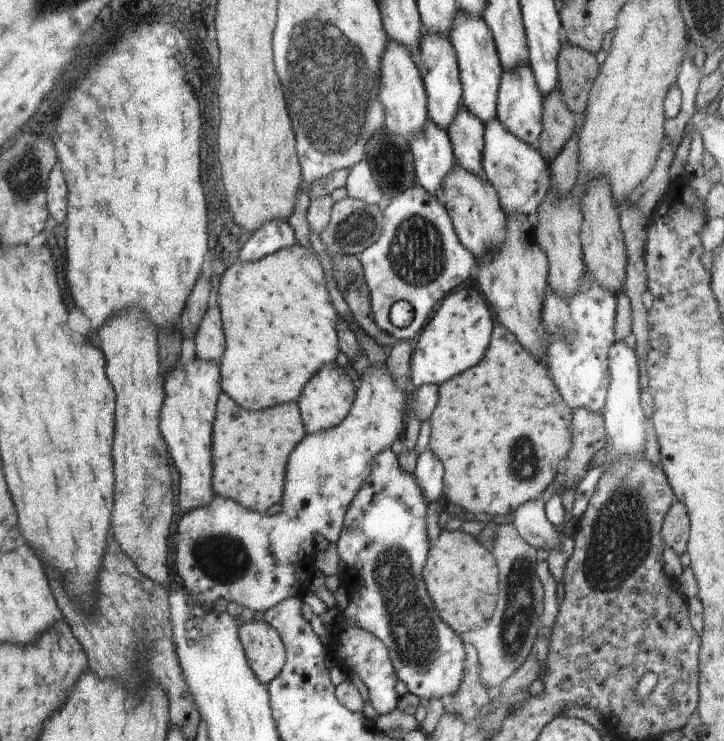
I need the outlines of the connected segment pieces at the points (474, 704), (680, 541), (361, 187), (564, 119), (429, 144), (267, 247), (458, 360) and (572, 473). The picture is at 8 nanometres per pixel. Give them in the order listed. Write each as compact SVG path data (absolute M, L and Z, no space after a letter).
M463 643L466 652L464 660L464 676L459 691L451 697L443 698L446 709L451 713L460 715L465 724L472 722L478 711L492 700L494 691L488 689L481 683L481 668L477 650L472 643Z
M676 501L667 512L662 528L664 540L678 556L687 552L686 542L688 542L688 514L682 502Z
M364 160L348 169L347 182L344 187L348 196L362 200L369 205L377 205L383 195L383 189L375 180L372 168Z
M558 88L544 96L543 107L543 132L538 138L536 148L550 162L572 136L573 130L579 125L579 118L567 107Z
M429 117L426 131L420 131L419 135L414 135L409 145L413 154L417 184L434 196L441 195L440 188L444 188L447 176L454 171L454 166L456 166L455 151L447 132L434 124Z
M271 220L258 231L254 231L239 253L243 261L257 261L277 250L297 244L294 229L283 220Z
M476 288L451 292L424 328L411 358L411 386L439 385L482 362L494 333L492 312Z
M586 407L575 409L574 422L570 427L572 448L562 472L565 482L562 487L555 487L556 494L560 496L586 476L592 456L607 444L603 412L591 411Z

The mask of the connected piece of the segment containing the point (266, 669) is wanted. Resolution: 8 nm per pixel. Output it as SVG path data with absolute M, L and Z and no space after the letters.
M247 621L239 628L247 660L260 682L268 685L284 668L286 649L280 635L266 621Z

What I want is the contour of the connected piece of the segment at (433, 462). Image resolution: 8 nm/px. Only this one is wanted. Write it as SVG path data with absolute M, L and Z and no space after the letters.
M428 446L417 459L415 471L413 472L417 483L423 489L423 495L428 502L438 502L443 494L443 466L437 454Z

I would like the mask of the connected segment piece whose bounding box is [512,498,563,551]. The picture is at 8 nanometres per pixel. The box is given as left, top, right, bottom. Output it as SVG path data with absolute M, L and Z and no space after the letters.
M541 498L528 501L514 512L512 524L518 534L536 550L545 548L551 551L558 547L563 534L556 532L545 515L545 501Z

